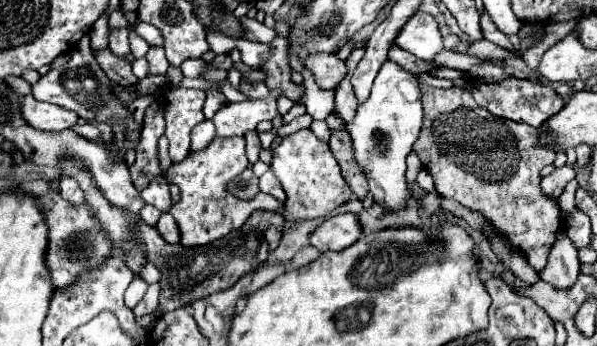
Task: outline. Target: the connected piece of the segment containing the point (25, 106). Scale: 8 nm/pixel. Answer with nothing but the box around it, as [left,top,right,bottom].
[21,95,77,131]

